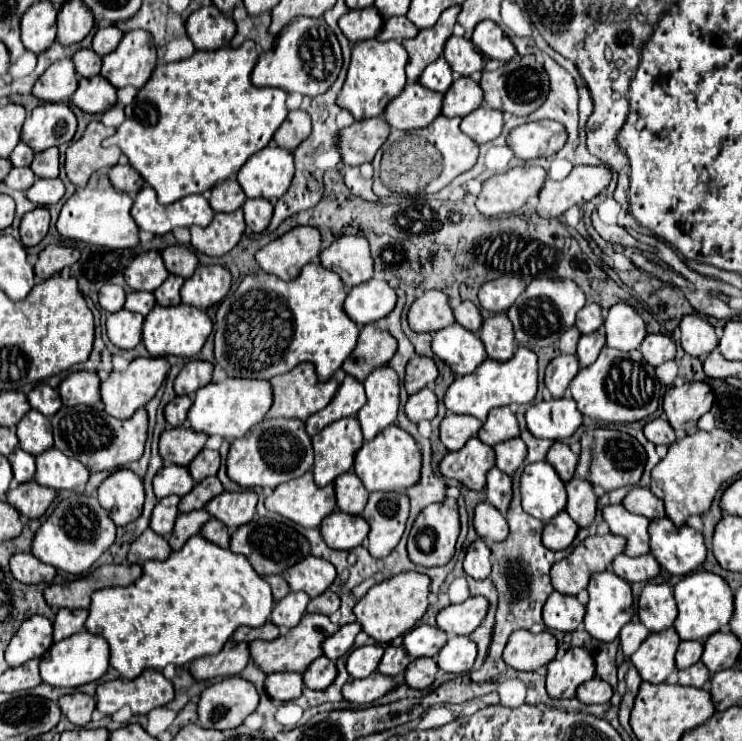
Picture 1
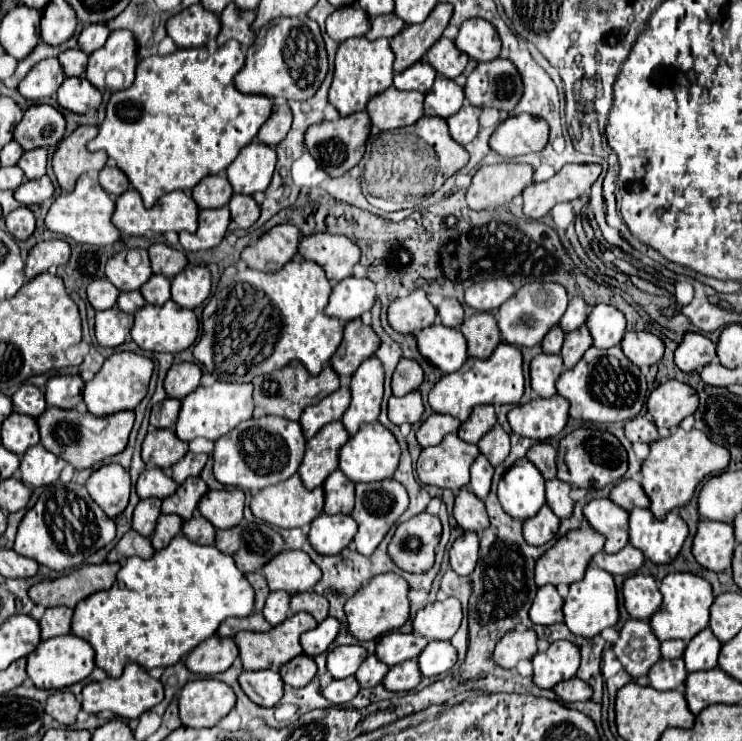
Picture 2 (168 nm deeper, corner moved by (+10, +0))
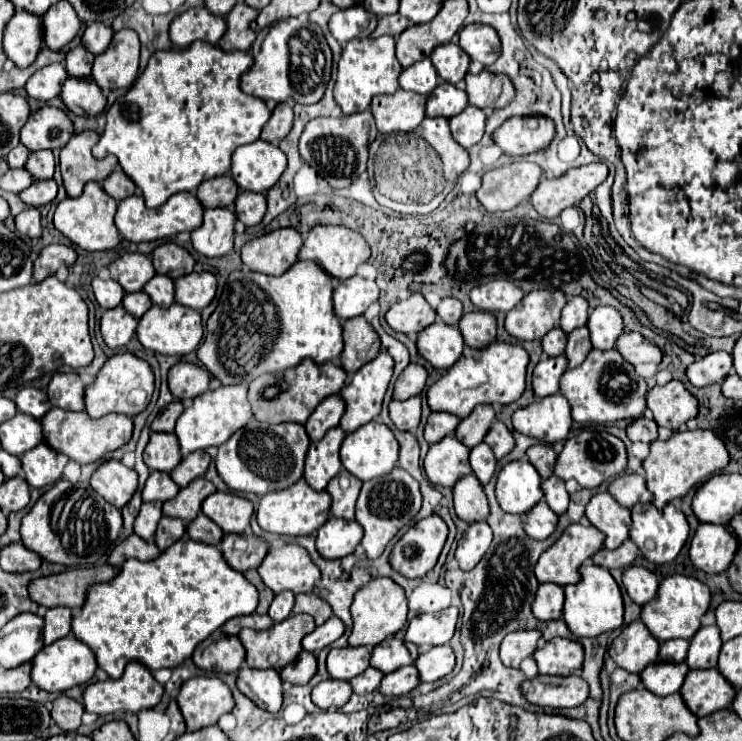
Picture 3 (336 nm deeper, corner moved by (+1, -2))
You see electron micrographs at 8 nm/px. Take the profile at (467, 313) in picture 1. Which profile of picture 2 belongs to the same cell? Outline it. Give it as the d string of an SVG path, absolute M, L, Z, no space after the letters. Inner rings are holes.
M444 299L438 307L440 323L446 327L460 327L464 321L464 307L458 303L458 299Z

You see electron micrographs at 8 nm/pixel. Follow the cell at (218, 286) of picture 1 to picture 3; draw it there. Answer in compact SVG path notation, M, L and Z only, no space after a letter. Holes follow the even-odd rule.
M189 273L175 281L175 301L191 309L205 309L217 291L217 279L213 273Z

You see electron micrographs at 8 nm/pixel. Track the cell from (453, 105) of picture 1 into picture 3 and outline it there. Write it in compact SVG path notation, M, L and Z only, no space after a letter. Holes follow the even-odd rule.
M439 83L429 95L425 105L427 117L455 117L467 107L465 91L457 89L451 83Z

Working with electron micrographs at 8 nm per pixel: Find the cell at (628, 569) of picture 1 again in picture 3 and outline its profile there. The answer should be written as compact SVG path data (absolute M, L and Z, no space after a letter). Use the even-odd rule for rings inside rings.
M627 539L625 543L621 543L621 547L617 547L613 551L603 547L591 559L595 565L605 567L605 569L625 569L633 563L635 555L637 555L637 545L633 545L631 539Z

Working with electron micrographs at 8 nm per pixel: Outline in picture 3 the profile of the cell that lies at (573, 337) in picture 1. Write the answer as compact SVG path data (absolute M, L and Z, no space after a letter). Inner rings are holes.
M555 327L551 329L543 339L541 339L541 347L543 347L543 353L549 355L549 357L557 357L557 355L563 355L565 351L565 345L567 345L567 335L561 327Z

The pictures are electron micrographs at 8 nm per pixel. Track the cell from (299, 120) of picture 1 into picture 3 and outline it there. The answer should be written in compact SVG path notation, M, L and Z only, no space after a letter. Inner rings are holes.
M279 103L273 113L271 119L265 123L263 131L261 131L261 139L267 143L277 143L281 141L293 125L293 109L289 103Z

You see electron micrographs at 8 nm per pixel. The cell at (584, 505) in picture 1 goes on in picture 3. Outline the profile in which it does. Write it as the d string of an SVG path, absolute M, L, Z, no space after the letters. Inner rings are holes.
M551 475L549 479L543 481L543 497L547 501L547 505L557 513L565 513L567 505L569 505L569 493L565 491L565 481L557 479L557 475Z

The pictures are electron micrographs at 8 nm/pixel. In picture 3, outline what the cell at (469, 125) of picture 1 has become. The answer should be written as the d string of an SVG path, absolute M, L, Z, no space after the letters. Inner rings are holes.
M465 107L465 111L461 111L459 115L449 119L449 127L451 127L451 135L453 139L469 149L471 145L479 143L485 131L485 113L477 107Z

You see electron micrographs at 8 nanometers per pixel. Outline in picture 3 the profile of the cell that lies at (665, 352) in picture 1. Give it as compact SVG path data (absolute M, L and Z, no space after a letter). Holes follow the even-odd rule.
M623 331L621 337L617 337L615 349L631 365L639 365L639 363L655 363L657 365L657 363L661 363L661 357L663 357L661 349L657 345L647 341L643 335L631 333L631 331Z

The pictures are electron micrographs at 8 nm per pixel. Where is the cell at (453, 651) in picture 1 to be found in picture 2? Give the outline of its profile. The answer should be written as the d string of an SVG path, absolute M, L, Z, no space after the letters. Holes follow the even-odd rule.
M430 641L426 649L420 653L418 665L424 677L434 677L450 671L456 659L458 659L458 653L450 641Z

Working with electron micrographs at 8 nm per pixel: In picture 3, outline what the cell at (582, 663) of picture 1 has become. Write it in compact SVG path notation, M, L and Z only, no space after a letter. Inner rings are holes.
M565 637L545 641L533 653L541 675L573 675L583 665L583 647Z

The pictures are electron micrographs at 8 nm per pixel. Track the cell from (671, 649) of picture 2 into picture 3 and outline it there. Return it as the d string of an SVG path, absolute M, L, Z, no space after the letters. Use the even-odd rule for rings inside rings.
M685 639L663 641L661 647L659 647L659 661L683 663L685 657L687 657L687 647L689 647L689 641L685 641Z

